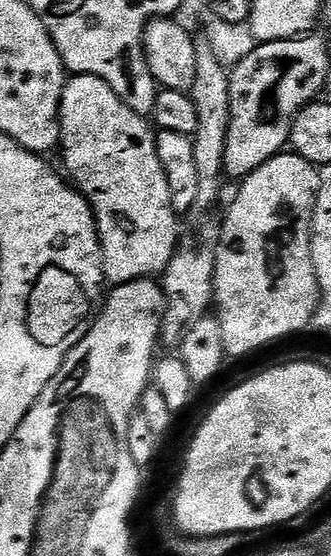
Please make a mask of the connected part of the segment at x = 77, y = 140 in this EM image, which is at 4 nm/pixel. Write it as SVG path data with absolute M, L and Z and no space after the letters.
M88 74L68 77L59 101L59 146L63 150L63 166L71 173L70 181L95 214L99 247L103 250L103 276L111 284L162 275L180 245L179 226L175 223L177 215L169 196L165 168L161 168L161 160L157 160L155 135L152 123L144 115L133 112L105 80Z

